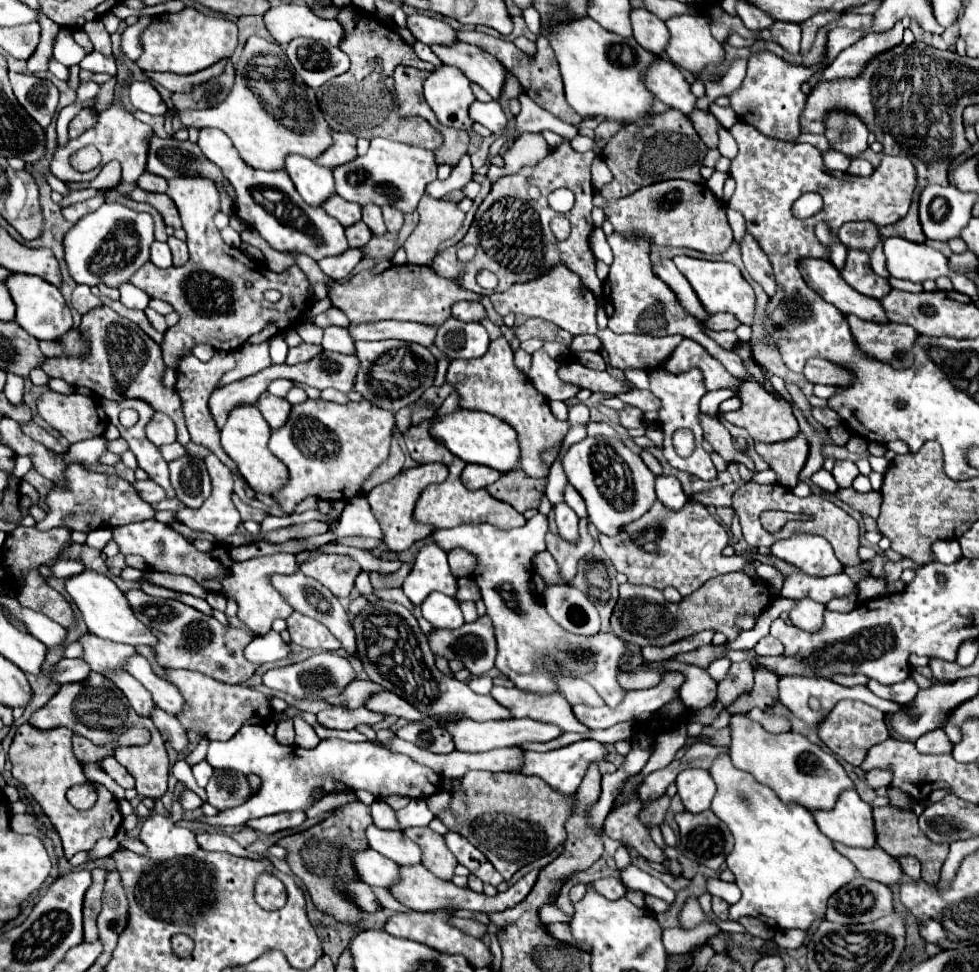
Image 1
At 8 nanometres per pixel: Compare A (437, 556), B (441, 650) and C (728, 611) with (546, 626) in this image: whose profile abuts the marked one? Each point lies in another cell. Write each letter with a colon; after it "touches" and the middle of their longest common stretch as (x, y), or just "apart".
A: touches (441, 548)
B: touches (494, 636)
C: touches (618, 636)

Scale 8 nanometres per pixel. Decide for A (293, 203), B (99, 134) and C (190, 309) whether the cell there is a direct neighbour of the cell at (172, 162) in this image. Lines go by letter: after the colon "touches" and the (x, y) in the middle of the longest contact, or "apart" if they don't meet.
A: touches (220, 170)
B: touches (148, 153)
C: touches (196, 175)

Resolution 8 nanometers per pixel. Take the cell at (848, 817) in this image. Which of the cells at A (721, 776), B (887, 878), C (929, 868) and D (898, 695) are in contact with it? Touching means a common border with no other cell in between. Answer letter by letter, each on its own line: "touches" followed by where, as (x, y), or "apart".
A: touches (820, 828)
B: touches (853, 846)
C: touches (874, 827)
D: apart

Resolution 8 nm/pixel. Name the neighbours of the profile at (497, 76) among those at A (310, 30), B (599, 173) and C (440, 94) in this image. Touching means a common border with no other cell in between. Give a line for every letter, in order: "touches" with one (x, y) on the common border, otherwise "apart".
A: apart
B: apart
C: touches (458, 69)

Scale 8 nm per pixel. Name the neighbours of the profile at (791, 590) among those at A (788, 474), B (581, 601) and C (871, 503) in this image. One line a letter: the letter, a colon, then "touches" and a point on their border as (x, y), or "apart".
A: apart
B: apart
C: apart

